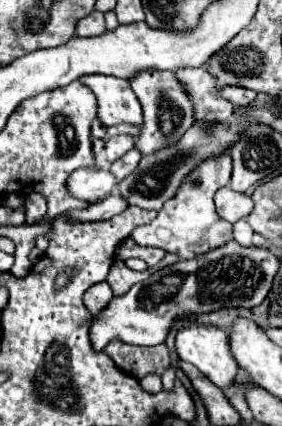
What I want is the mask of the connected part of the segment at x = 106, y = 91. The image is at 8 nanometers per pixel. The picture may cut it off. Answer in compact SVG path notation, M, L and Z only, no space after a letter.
M84 76L80 78L98 100L98 120L104 126L116 126L116 124L132 124L142 126L142 106L132 94L132 88L128 86L128 80L114 78L114 76Z

